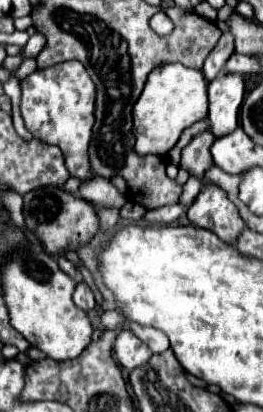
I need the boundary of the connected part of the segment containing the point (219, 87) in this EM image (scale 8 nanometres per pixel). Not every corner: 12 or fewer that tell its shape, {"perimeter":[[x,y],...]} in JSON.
{"perimeter":[[242,74],[208,84],[216,138],[236,130],[246,88]]}

